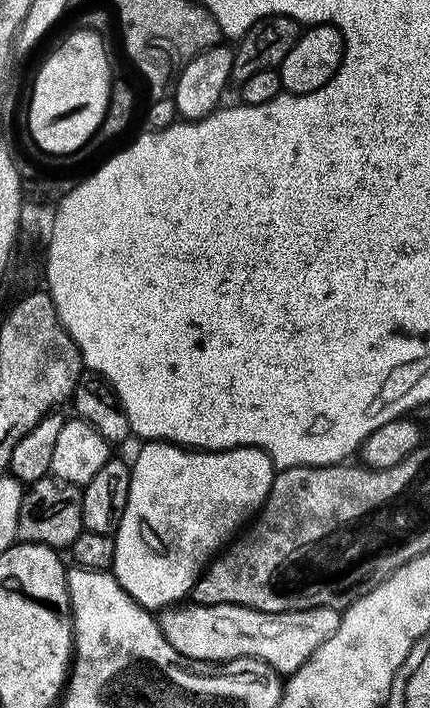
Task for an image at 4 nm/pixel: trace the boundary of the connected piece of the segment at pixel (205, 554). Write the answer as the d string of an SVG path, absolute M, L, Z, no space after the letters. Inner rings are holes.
M148 442L143 447L144 449L137 454L136 461L133 459L130 464L128 501L126 502L126 510L122 514L122 522L116 527L114 533L116 549L114 550L114 562L110 571L115 576L116 581L124 587L126 594L130 594L132 600L137 600L140 605L149 610L167 610L179 605L191 593L200 573L208 567L213 557L233 539L234 533L241 527L239 524L244 519L247 521L249 518L255 517L263 508L264 499L270 494L274 465L272 459L261 448L225 448L222 452L205 452L167 442Z

